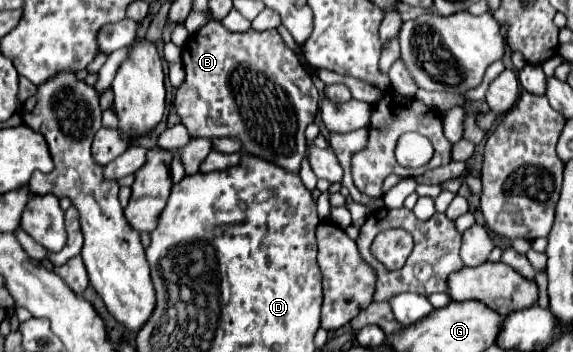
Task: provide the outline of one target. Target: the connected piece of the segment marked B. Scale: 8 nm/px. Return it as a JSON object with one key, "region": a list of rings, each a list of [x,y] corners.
{"region":[[[211,20],[187,40],[181,62],[187,76],[173,106],[193,138],[239,138],[245,152],[299,172],[307,150],[305,128],[315,120],[319,92],[277,30],[231,32]]]}

